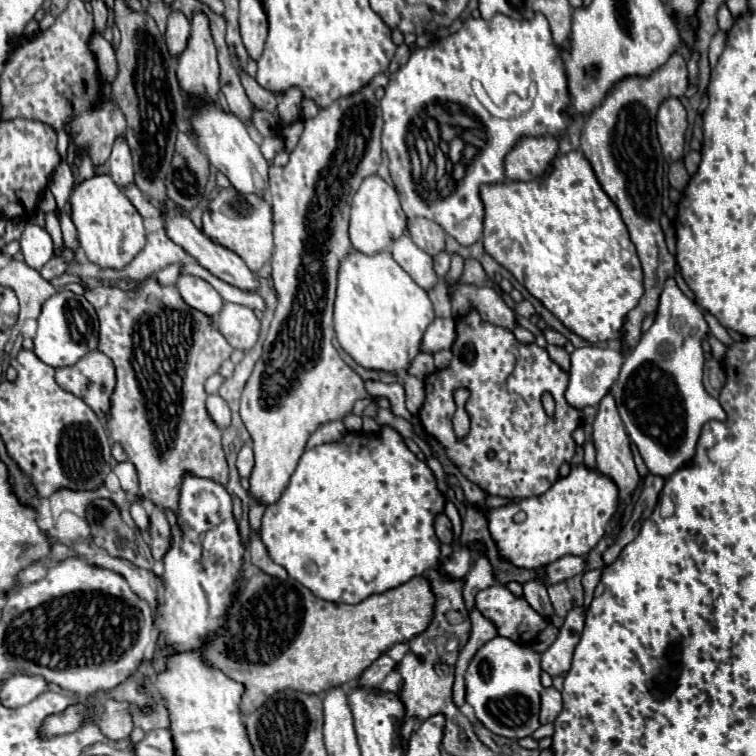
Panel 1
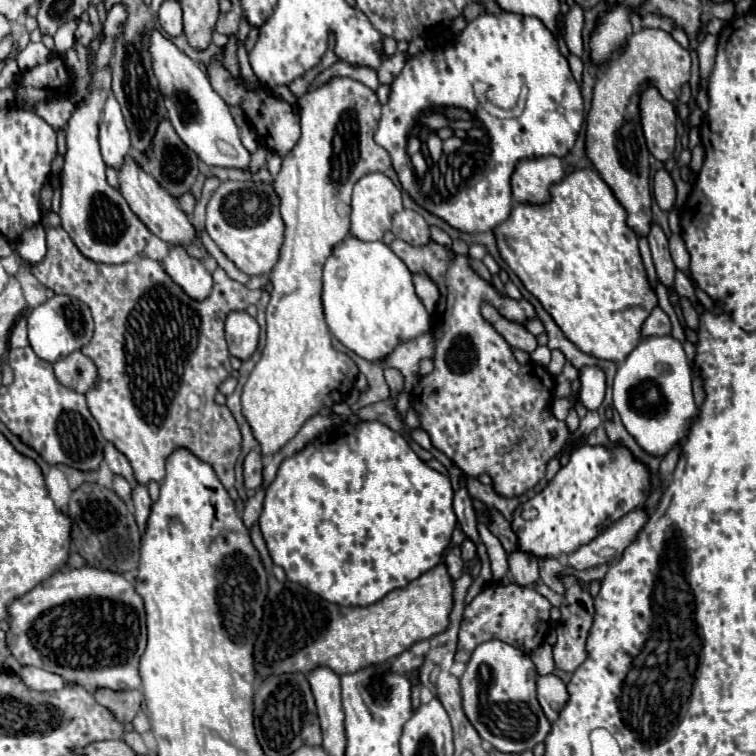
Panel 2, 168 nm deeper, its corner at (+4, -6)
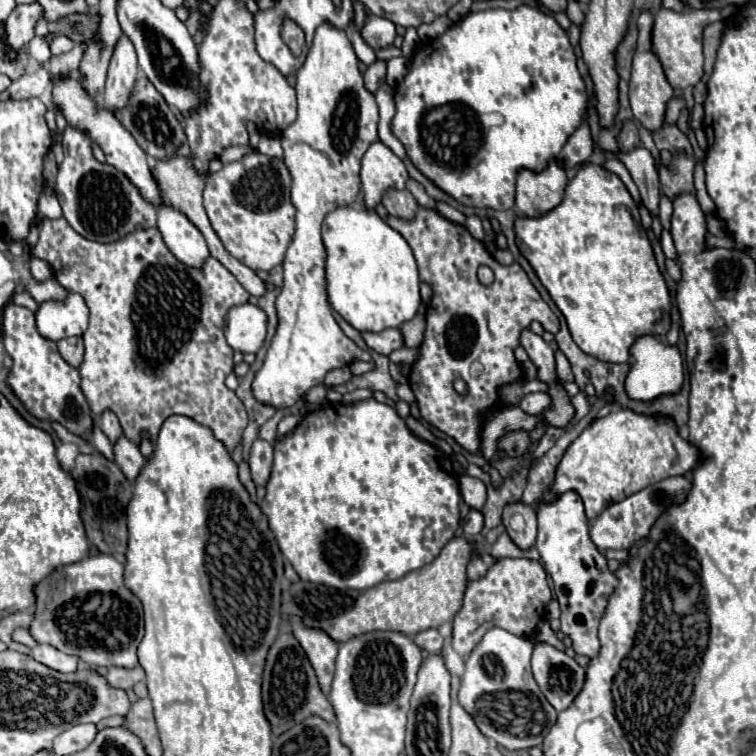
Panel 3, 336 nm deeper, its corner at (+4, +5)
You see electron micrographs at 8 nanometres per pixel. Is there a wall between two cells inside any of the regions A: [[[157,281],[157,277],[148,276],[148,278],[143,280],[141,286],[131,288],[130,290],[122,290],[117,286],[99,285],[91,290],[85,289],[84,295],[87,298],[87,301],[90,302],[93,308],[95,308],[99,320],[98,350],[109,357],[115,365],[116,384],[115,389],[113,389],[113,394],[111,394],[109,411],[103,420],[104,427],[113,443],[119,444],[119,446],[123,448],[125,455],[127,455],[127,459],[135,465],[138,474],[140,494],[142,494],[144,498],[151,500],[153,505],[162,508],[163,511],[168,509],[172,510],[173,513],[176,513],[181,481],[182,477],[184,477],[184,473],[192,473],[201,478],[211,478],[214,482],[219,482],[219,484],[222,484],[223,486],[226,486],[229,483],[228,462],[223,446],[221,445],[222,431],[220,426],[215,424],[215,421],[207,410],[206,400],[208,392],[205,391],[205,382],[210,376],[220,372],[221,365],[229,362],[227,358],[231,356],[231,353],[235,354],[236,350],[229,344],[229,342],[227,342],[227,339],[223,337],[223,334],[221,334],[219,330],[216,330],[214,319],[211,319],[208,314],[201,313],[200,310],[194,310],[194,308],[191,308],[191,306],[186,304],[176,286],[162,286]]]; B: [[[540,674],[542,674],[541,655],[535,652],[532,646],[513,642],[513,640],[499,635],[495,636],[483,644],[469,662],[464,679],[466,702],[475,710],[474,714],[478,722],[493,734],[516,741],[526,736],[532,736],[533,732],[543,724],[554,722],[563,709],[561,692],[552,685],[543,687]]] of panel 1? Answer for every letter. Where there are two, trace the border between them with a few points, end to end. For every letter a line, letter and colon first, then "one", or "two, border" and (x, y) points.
A: one
B: two, border (544, 687), (539, 695), (538, 719), (541, 725)

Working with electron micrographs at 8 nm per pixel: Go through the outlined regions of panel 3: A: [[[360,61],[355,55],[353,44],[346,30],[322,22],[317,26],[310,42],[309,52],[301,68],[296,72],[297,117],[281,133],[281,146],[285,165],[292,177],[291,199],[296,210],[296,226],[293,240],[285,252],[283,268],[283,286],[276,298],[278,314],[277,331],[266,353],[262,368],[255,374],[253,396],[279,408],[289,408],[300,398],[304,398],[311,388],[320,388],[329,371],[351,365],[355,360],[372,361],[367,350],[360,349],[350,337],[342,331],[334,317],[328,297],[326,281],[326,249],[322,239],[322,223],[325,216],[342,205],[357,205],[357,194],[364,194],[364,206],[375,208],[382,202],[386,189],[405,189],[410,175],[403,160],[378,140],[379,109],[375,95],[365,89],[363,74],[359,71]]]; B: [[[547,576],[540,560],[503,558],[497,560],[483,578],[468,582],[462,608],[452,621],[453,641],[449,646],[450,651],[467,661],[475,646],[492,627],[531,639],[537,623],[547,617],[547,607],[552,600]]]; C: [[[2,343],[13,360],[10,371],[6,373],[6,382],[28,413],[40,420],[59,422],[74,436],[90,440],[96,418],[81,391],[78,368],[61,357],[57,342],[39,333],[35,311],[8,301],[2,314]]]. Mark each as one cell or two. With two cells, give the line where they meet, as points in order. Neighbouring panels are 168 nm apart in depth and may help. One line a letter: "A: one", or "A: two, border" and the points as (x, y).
A: two, border (377, 140), (366, 149), (360, 160), (359, 177), (362, 190)
B: one
C: one

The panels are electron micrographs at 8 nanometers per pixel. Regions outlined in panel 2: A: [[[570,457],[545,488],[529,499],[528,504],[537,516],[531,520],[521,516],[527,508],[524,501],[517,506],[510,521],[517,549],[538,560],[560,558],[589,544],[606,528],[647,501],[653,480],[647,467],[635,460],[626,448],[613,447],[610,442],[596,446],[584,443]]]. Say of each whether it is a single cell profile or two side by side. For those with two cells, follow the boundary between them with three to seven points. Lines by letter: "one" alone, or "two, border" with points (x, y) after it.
A: one

